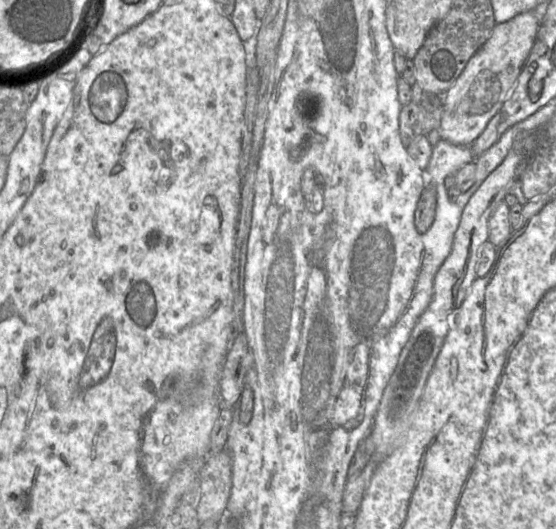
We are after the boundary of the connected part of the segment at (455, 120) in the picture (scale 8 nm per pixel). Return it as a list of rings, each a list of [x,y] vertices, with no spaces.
[[[535,10],[496,24],[490,38],[471,57],[452,87],[446,92],[439,133],[442,140],[471,146],[500,110],[525,64],[536,40],[540,17]]]

